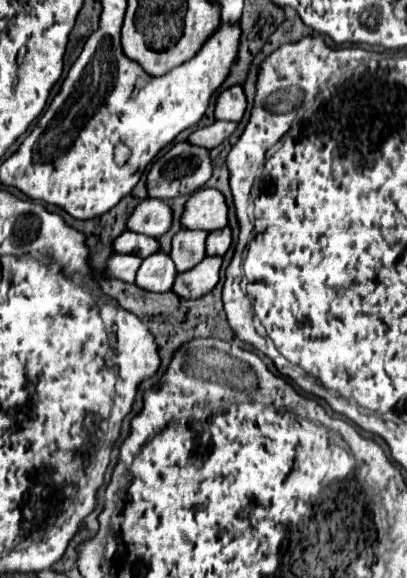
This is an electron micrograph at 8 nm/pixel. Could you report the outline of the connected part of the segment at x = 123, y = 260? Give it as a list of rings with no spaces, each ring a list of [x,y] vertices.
[[[112,254],[112,258],[108,258],[106,264],[106,276],[114,278],[114,280],[122,280],[122,282],[134,282],[136,278],[136,270],[140,266],[140,258],[130,256],[130,254]]]

